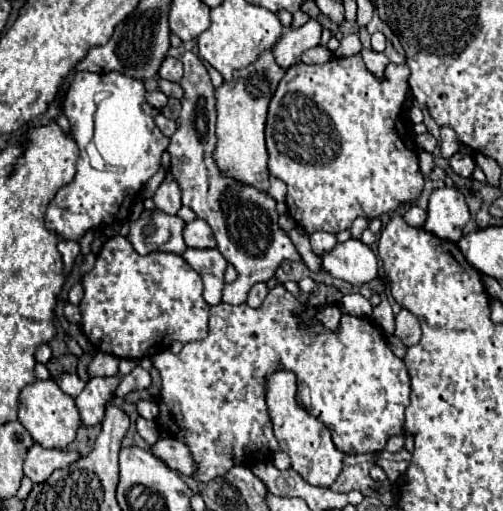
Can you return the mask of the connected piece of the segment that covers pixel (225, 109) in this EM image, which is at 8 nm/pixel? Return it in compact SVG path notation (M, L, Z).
M265 51L261 57L233 73L231 81L225 81L215 89L217 99L217 145L213 159L223 177L231 177L243 185L251 185L259 191L269 189L267 149L265 149L265 117L267 105L283 77L283 69L275 65L273 53Z

